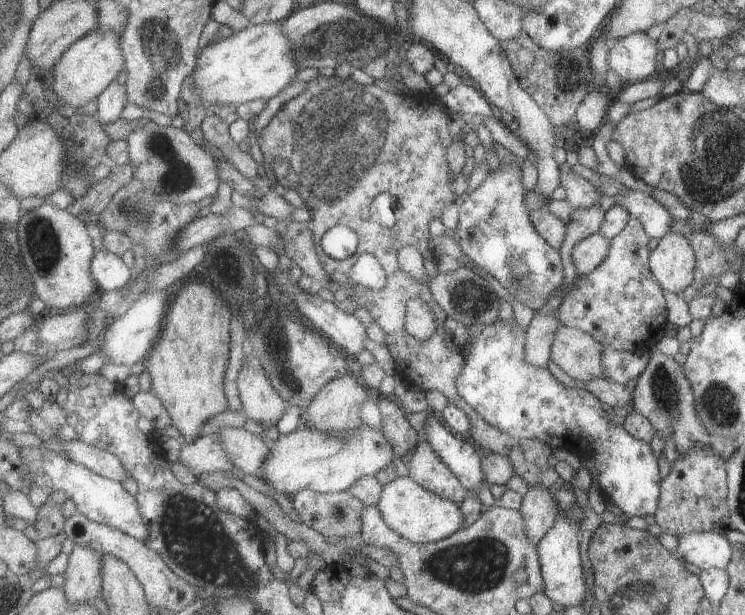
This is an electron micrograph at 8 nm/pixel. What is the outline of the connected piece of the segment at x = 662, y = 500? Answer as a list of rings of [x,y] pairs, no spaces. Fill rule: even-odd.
[[[695,444],[683,458],[675,459],[668,474],[660,480],[657,512],[654,522],[663,534],[679,536],[689,532],[719,532],[729,529],[729,515],[725,496],[726,460],[709,446]]]

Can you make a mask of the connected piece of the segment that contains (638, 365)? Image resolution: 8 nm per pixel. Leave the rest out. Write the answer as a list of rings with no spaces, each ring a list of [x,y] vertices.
[[[607,346],[601,352],[605,379],[620,385],[629,385],[645,370],[649,351],[619,352]]]

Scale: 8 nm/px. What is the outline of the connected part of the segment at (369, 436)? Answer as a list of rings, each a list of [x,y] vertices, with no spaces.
[[[363,423],[363,426],[359,426],[359,430],[353,430],[351,434],[347,434],[347,438],[343,438],[343,436],[333,436],[331,438],[329,433],[323,434],[323,432],[317,432],[317,430],[299,426],[292,433],[280,435],[272,444],[271,454],[263,462],[263,476],[260,478],[271,489],[281,492],[289,499],[292,499],[293,496],[299,494],[302,490],[334,493],[347,490],[361,476],[373,476],[373,474],[377,474],[381,468],[385,468],[394,458],[395,454],[391,450],[391,444],[385,440],[382,430],[369,428],[365,423]]]

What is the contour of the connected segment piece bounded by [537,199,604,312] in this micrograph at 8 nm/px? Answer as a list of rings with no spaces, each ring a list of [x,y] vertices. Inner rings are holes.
[[[553,199],[547,204],[547,207],[555,218],[559,218],[565,224],[565,236],[563,236],[563,242],[558,250],[561,264],[563,264],[563,280],[560,284],[562,287],[556,288],[560,290],[559,294],[549,296],[545,304],[537,309],[541,312],[549,312],[558,308],[565,294],[563,290],[577,275],[570,259],[571,246],[575,246],[579,240],[587,238],[590,234],[597,233],[604,216],[603,208],[597,204],[579,208],[579,206],[571,206],[565,199],[562,201]]]

